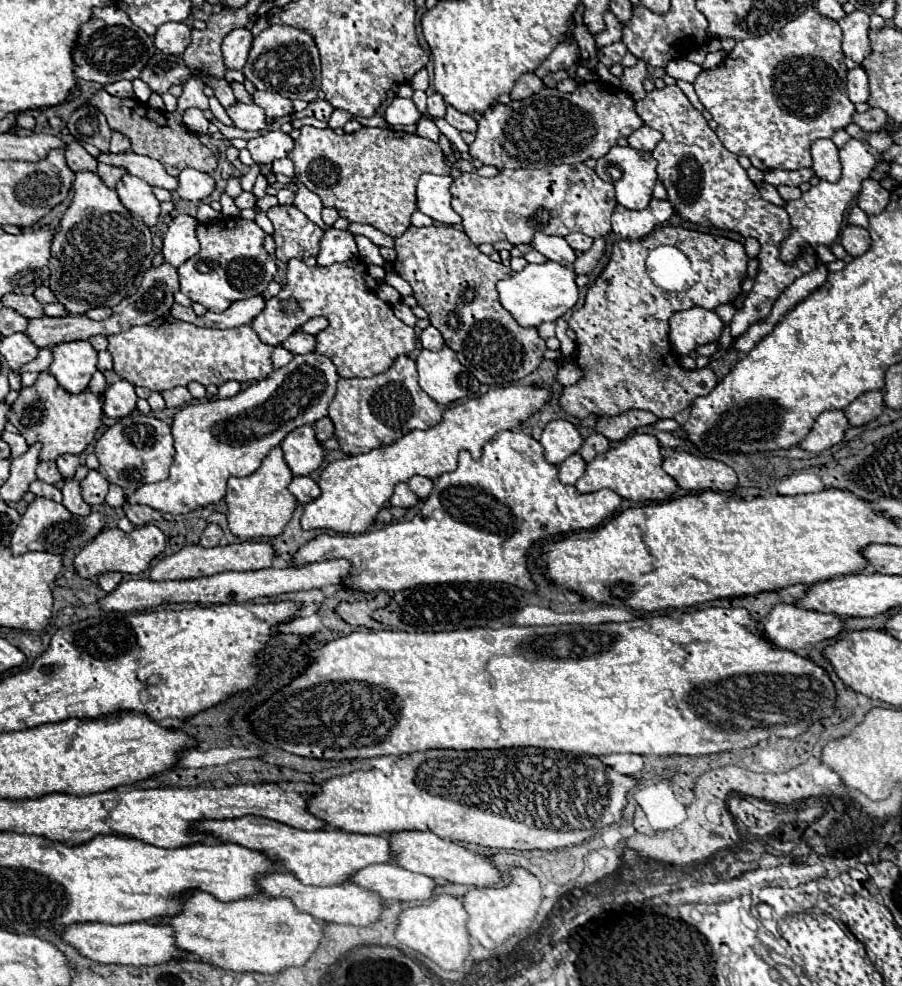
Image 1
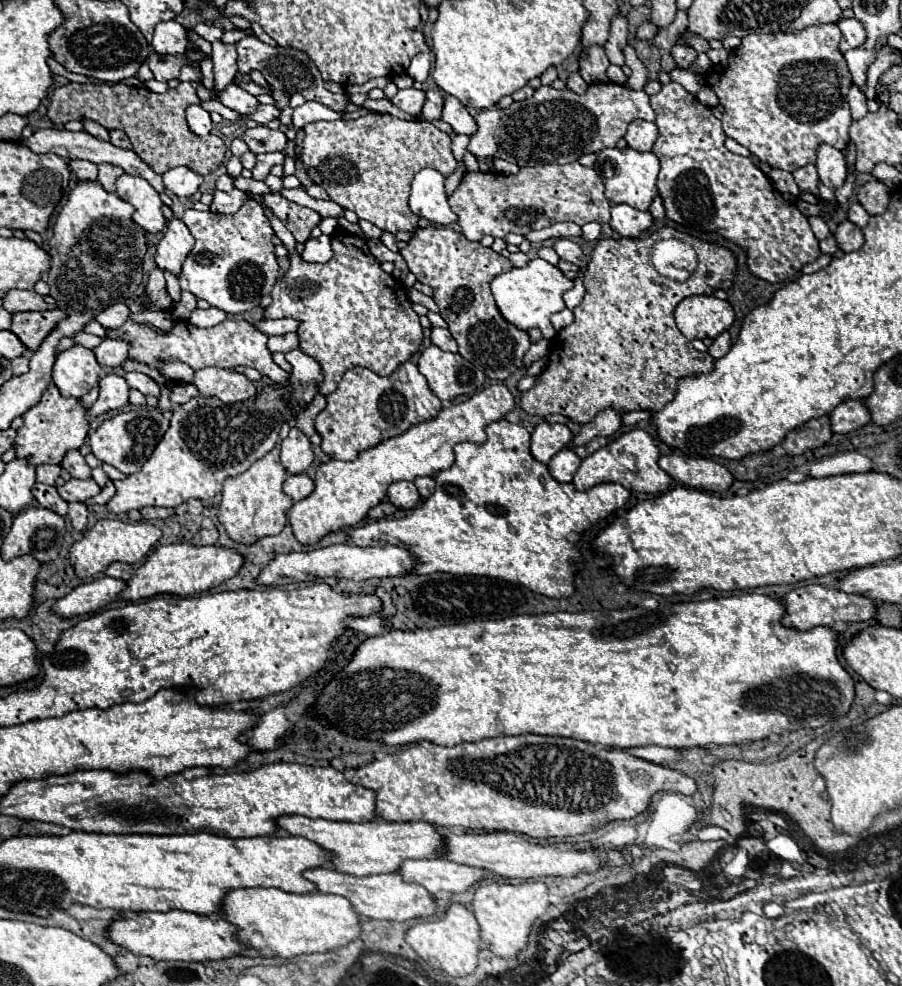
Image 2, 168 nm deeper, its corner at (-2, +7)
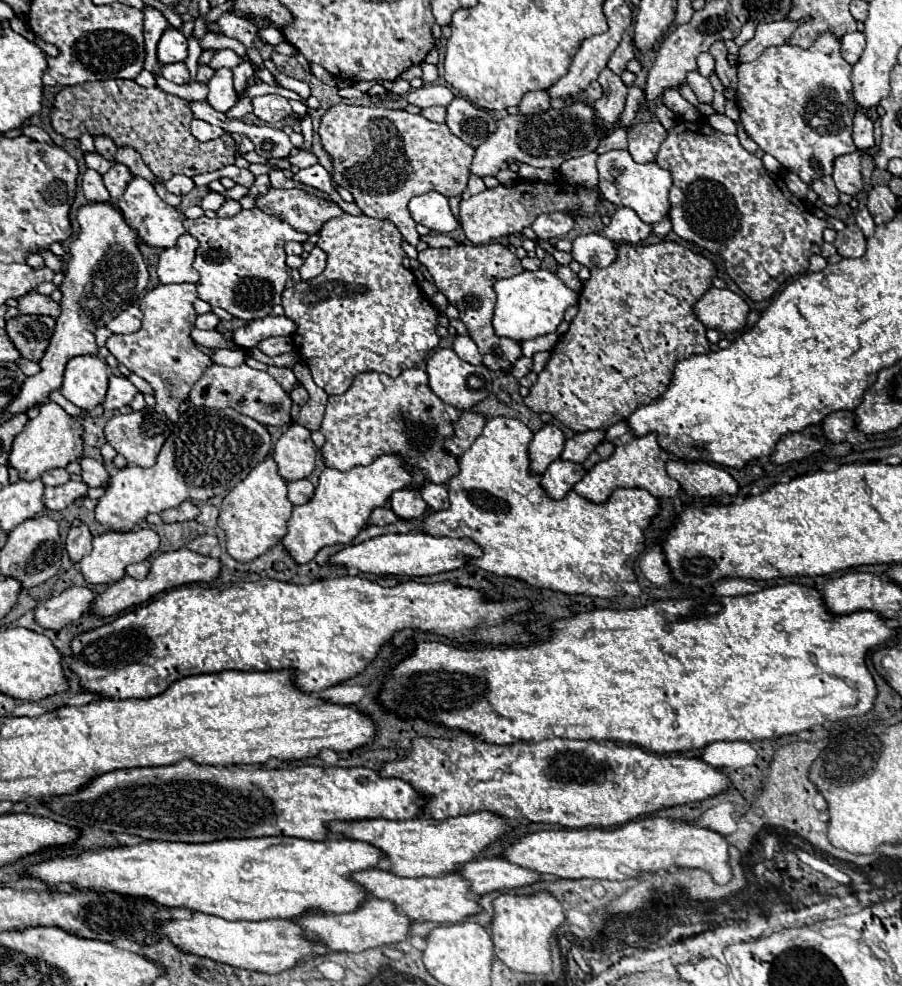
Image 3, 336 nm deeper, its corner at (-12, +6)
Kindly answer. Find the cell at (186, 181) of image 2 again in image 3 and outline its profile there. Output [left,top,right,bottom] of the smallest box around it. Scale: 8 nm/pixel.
[165,174,195,196]

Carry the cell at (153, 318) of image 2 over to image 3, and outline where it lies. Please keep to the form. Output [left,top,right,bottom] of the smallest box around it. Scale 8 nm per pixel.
[191,328,235,348]

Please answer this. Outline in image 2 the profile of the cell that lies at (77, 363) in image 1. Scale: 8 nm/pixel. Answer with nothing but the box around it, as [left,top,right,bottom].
[53,345,101,397]

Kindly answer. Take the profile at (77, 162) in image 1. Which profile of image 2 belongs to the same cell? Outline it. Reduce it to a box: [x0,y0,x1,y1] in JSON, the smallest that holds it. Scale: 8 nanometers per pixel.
[69,161,97,181]

